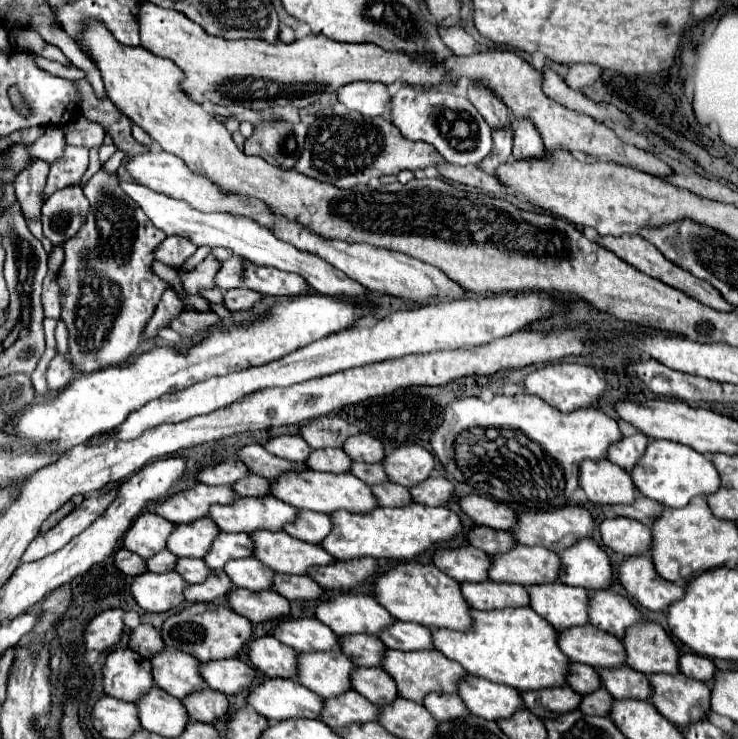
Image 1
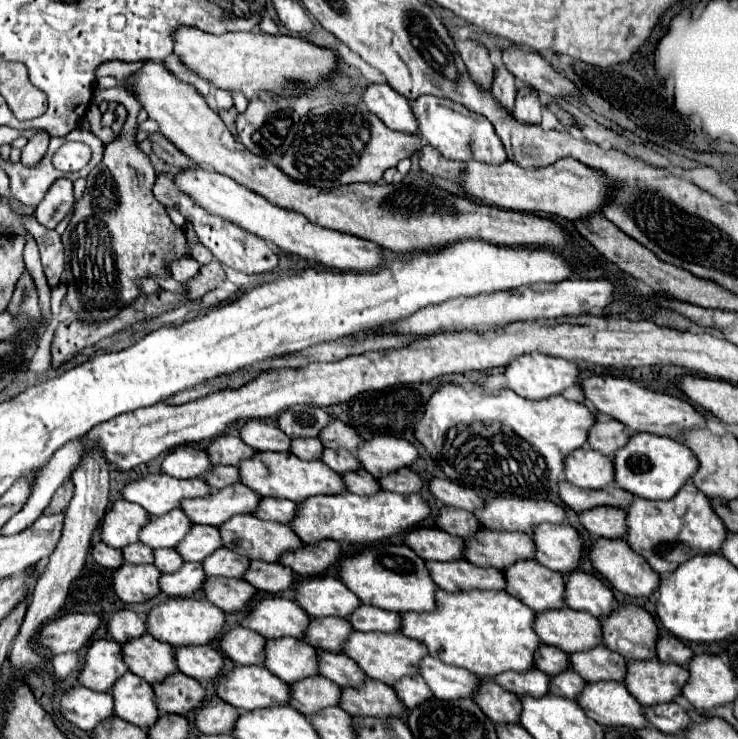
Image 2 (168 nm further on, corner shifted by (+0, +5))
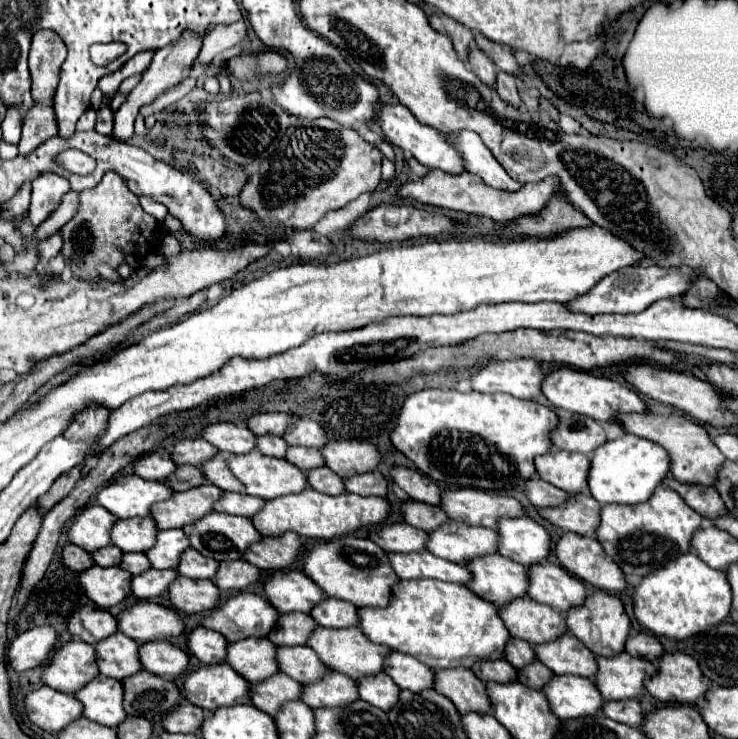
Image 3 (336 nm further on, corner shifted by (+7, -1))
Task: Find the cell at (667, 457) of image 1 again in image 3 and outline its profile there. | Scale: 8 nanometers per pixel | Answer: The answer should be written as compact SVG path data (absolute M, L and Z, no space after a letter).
M626 434L616 440L608 440L596 454L592 454L592 466L588 476L588 486L592 496L602 504L642 504L648 502L654 490L670 474L670 456L668 452L640 436Z

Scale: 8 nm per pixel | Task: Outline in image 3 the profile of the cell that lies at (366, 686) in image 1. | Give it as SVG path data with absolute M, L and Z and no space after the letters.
M278 646L276 658L280 658L280 668L284 674L304 684L310 684L310 682L314 684L330 672L330 668L308 646L294 646L294 648Z

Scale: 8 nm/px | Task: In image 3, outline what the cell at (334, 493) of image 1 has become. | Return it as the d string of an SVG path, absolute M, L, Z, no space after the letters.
M254 450L254 454L218 452L216 458L212 458L212 462L204 464L204 476L208 478L208 482L216 484L226 492L250 494L264 500L272 500L288 494L300 494L302 490L308 488L308 476L298 466L280 458L266 458L258 450Z

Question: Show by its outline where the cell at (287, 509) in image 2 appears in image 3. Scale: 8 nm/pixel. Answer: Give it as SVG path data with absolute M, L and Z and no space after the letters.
M226 492L224 498L220 502L216 502L214 510L216 512L234 514L234 516L244 516L244 518L254 518L264 506L266 506L264 498L236 494L236 492Z

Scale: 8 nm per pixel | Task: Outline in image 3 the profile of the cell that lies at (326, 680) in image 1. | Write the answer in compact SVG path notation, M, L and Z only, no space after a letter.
M246 638L228 646L228 664L248 682L262 682L280 672L276 644L268 638Z

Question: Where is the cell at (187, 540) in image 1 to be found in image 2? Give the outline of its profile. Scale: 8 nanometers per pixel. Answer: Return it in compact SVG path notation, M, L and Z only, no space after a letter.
M179 508L163 514L163 516L151 516L149 522L139 532L139 542L147 544L149 548L175 548L179 540L187 536L191 528L191 520L183 516Z

